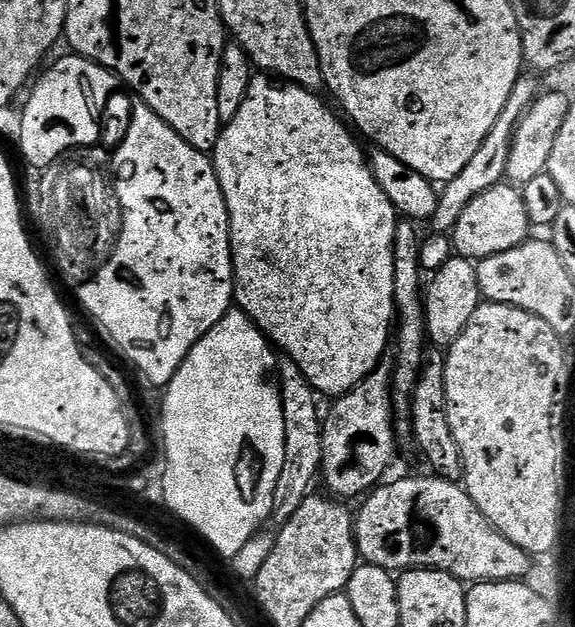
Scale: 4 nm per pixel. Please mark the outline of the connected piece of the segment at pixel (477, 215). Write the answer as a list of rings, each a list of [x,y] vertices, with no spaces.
[[[501,182],[490,190],[478,194],[462,210],[456,219],[456,226],[450,233],[455,255],[465,256],[467,260],[479,262],[499,252],[514,250],[514,246],[529,239],[530,225],[526,214],[526,202],[523,191],[508,182]]]

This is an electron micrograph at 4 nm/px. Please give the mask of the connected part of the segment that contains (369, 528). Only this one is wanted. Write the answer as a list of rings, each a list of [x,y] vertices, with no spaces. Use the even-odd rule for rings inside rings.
[[[435,474],[408,476],[393,484],[381,483],[363,497],[364,505],[354,516],[356,526],[356,551],[365,564],[382,566],[389,570],[410,568],[437,568],[457,576],[462,582],[485,580],[523,581],[532,568],[533,557],[522,546],[514,546],[510,538],[501,532],[478,510],[476,503],[455,480],[444,480]]]

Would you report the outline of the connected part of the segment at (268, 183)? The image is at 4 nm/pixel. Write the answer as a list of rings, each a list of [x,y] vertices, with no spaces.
[[[272,74],[253,75],[250,90],[238,114],[227,121],[220,129],[216,151],[211,153],[212,165],[216,167],[218,182],[226,198],[226,210],[230,222],[230,242],[232,243],[232,274],[234,277],[234,304],[245,312],[258,327],[260,333],[268,339],[287,359],[292,360],[302,370],[321,397],[339,398],[345,396],[358,382],[366,379],[385,359],[384,351],[389,351],[390,337],[394,332],[394,234],[398,223],[396,208],[386,198],[382,186],[372,173],[369,157],[364,156],[358,141],[352,137],[353,129],[339,115],[328,109],[328,104],[311,88],[287,83]]]

